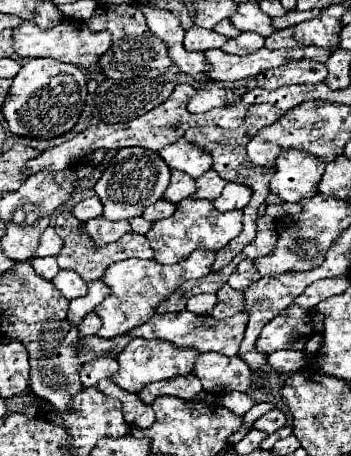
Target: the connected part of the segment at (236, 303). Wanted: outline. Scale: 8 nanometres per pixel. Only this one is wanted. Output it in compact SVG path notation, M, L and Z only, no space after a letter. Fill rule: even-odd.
M223 285L223 287L217 291L217 303L215 303L215 307L213 307L211 317L213 317L213 319L229 319L229 317L233 317L235 313L241 313L243 307L245 307L245 297L243 297L243 293L231 289L229 285Z

